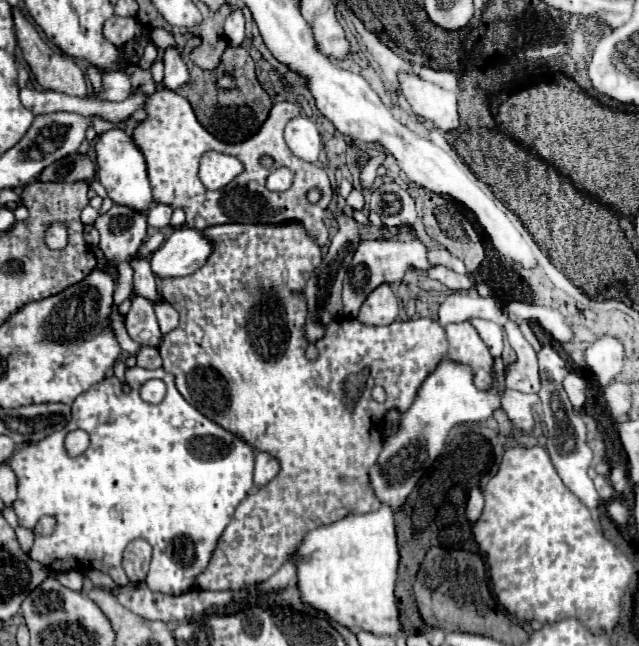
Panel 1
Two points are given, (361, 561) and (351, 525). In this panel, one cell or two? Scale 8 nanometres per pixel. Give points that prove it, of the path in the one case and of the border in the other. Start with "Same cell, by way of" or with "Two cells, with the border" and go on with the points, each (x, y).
Same cell, by way of (362, 543)

